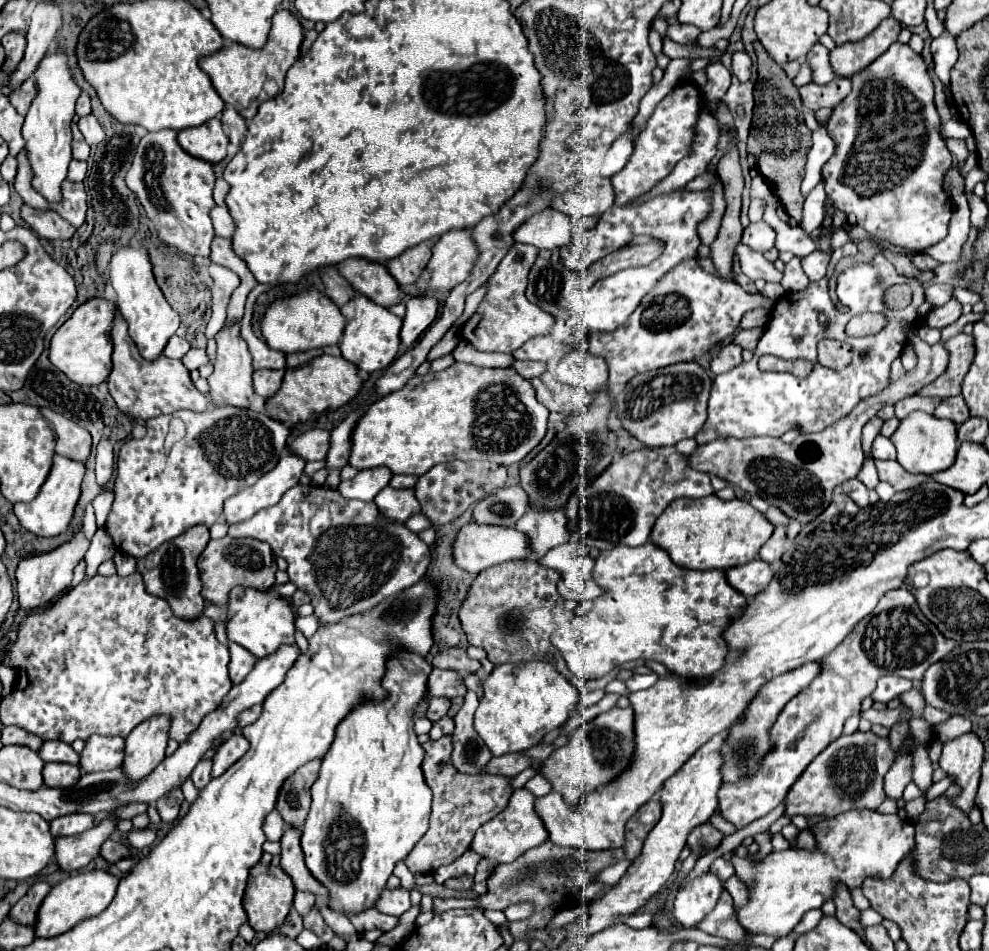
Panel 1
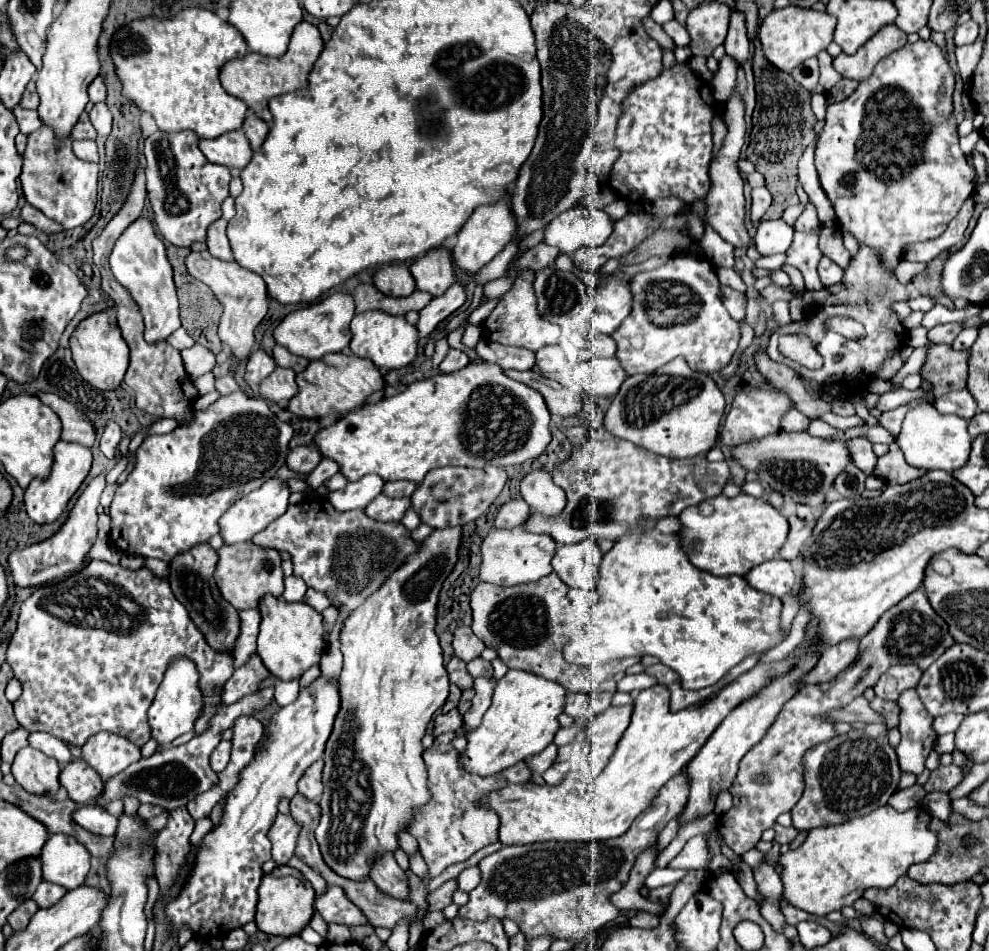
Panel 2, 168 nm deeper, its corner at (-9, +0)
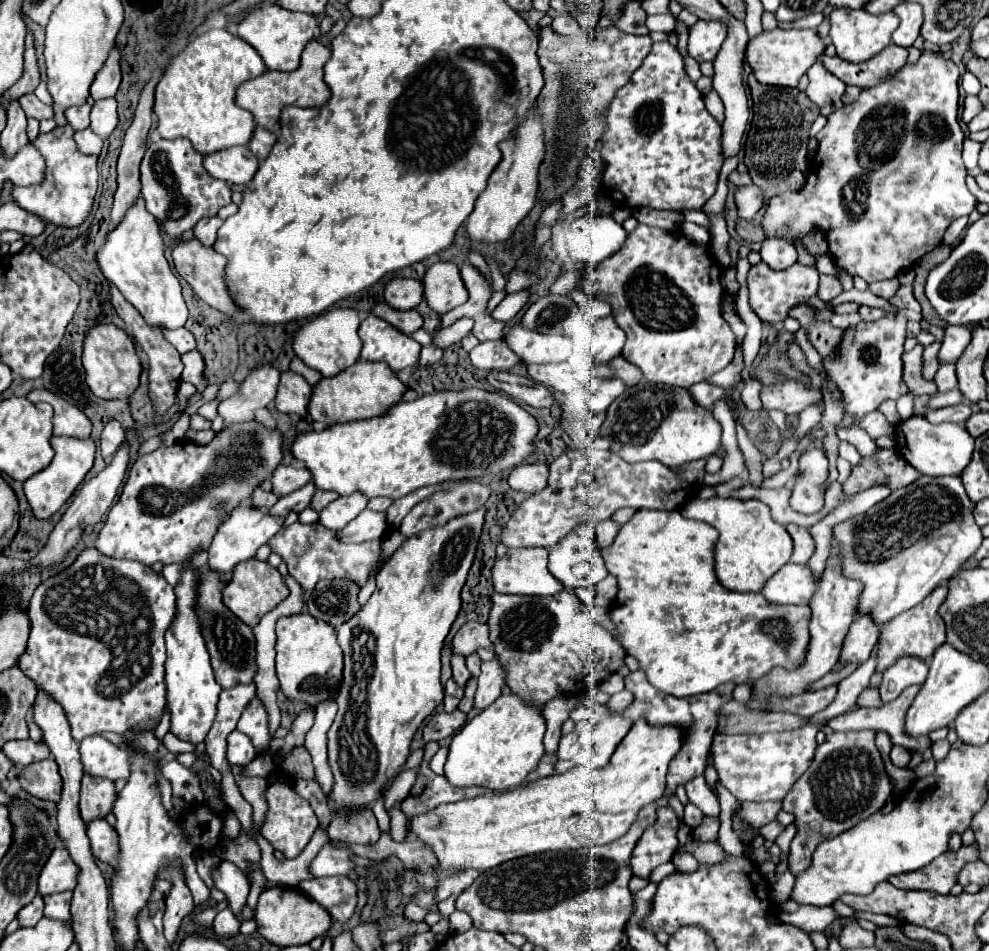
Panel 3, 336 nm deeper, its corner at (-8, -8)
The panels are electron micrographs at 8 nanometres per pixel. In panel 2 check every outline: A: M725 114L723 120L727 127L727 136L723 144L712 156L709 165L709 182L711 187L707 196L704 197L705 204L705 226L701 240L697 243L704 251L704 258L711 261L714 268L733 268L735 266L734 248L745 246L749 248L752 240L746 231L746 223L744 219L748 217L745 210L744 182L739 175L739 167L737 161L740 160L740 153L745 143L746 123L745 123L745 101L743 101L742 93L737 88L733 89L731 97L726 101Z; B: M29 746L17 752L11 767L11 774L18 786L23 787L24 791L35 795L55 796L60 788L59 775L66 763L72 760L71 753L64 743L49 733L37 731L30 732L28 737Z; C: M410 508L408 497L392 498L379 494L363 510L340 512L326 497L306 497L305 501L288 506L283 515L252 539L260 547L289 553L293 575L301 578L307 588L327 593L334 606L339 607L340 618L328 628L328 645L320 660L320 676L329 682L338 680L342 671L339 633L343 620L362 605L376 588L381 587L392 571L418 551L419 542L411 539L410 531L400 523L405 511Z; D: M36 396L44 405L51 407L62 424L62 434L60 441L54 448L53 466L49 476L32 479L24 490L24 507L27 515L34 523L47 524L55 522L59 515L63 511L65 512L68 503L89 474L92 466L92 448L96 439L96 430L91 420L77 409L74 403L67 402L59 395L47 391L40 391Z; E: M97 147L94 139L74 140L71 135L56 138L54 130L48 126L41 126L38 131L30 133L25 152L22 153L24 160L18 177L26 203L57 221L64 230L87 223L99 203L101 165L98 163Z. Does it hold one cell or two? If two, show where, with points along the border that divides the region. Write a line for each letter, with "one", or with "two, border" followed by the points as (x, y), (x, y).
A: two, border (705, 224), (710, 225), (734, 247)
B: two, border (29, 746), (53, 757), (62, 767)
C: two, border (363, 510), (371, 518), (383, 522), (399, 522)
D: two, border (60, 440), (79, 442), (91, 448)
E: two, border (73, 139), (71, 143), (72, 152), (80, 158), (97, 163)

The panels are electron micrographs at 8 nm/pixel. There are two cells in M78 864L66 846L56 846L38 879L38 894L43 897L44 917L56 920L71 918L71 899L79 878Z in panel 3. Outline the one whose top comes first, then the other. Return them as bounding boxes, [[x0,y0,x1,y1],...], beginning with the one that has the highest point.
[[38,846,79,895],[43,891,73,920]]

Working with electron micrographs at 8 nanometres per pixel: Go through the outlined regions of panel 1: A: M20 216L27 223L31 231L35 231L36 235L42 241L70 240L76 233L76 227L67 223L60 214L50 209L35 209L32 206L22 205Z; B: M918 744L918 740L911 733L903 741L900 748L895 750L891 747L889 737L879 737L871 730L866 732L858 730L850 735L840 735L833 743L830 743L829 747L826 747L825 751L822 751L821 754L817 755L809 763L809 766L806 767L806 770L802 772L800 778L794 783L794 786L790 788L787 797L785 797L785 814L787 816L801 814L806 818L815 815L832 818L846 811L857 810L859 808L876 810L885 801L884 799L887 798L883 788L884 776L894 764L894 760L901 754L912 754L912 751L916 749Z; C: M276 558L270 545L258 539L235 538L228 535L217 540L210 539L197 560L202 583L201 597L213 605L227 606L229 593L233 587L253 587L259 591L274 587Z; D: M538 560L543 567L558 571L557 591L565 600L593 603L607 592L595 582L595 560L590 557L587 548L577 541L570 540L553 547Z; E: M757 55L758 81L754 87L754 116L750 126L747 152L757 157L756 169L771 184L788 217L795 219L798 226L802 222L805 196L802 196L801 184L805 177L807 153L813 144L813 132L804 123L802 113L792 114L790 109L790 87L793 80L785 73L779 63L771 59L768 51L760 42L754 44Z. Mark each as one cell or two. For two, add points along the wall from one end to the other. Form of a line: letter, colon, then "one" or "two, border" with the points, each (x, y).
A: one
B: one
C: one
D: one
E: one

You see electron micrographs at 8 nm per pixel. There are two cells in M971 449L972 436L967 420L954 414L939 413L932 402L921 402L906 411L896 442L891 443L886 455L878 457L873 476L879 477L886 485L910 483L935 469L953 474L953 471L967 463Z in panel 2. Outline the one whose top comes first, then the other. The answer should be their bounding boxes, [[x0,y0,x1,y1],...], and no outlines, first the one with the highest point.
[[896,402,972,474],[873,442,925,484]]

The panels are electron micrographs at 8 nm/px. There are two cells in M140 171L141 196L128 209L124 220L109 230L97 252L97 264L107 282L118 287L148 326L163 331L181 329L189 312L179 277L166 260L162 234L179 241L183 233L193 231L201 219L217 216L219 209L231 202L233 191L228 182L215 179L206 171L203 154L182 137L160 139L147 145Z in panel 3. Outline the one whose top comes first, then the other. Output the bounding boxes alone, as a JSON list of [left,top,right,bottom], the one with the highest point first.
[[140,139,231,241],[96,196,189,331]]

